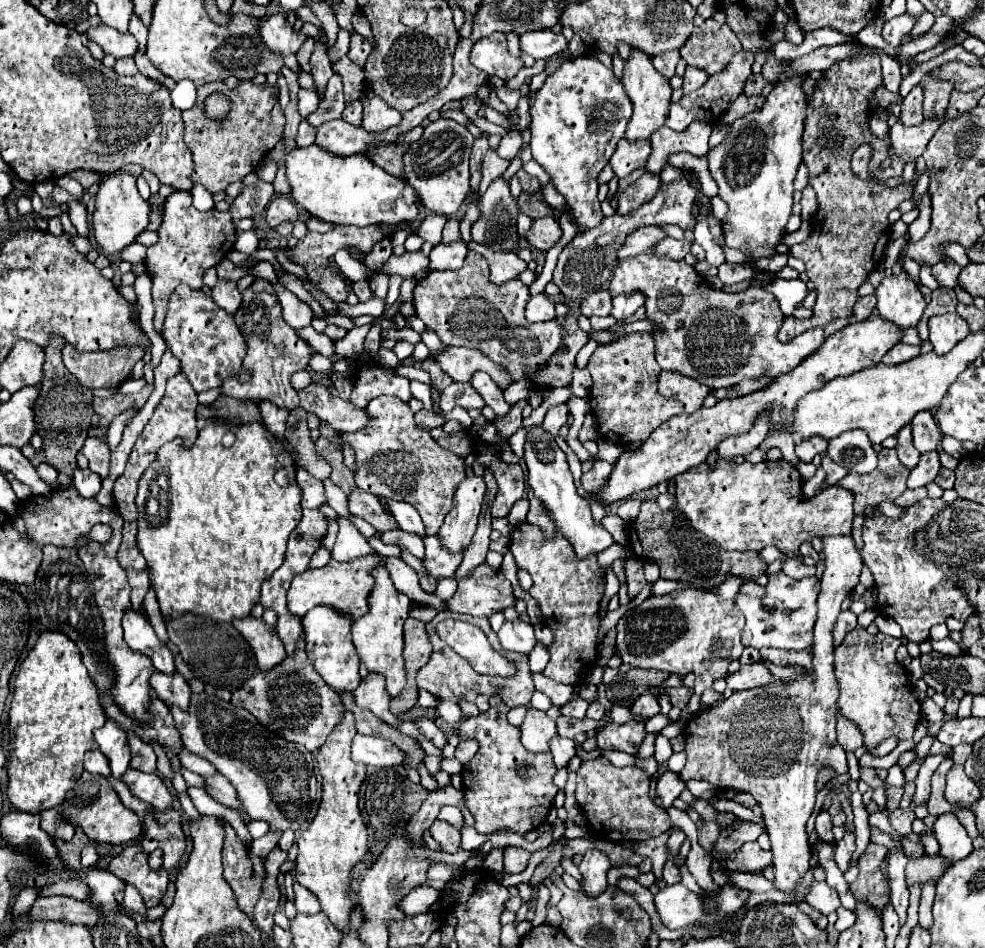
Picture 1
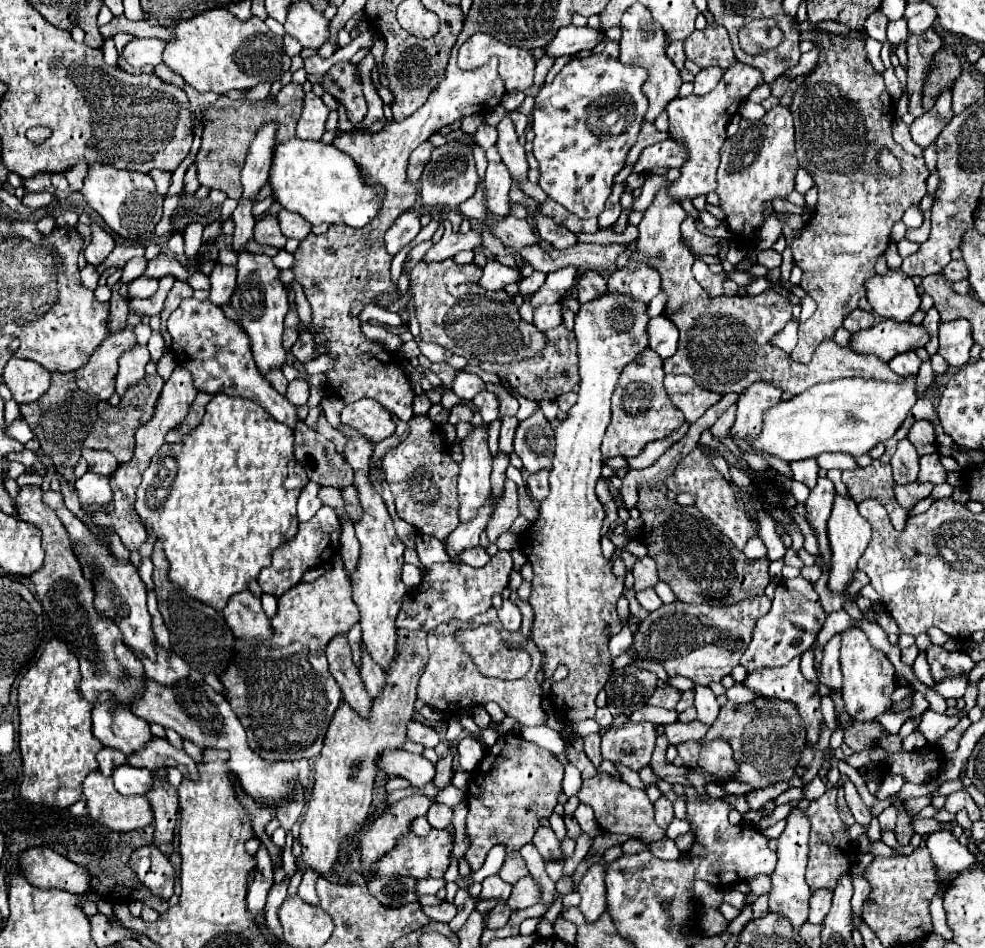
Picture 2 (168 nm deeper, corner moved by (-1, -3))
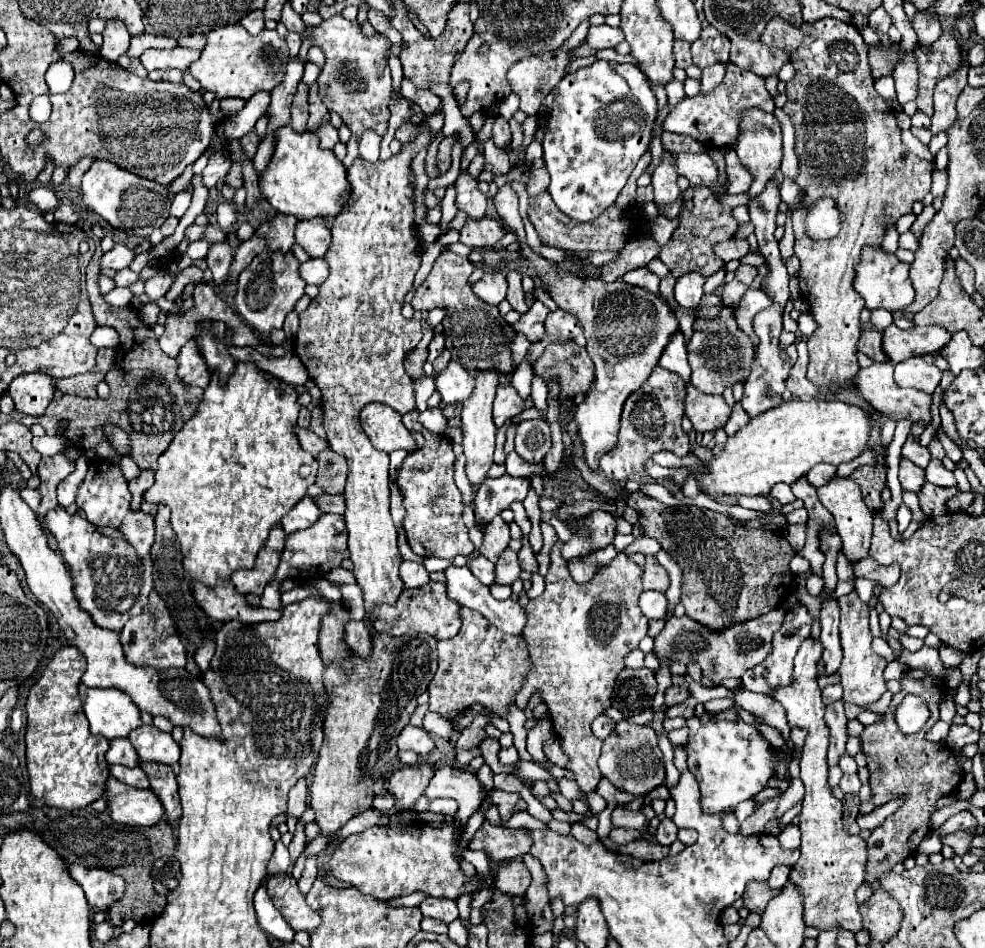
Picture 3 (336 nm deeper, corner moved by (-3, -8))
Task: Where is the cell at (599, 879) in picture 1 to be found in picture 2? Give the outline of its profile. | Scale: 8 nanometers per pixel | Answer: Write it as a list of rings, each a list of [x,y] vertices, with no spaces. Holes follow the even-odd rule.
[[[597,863],[593,865],[587,875],[579,883],[579,893],[581,893],[581,903],[579,911],[583,913],[587,923],[595,923],[603,913],[605,913],[605,871],[603,865]]]

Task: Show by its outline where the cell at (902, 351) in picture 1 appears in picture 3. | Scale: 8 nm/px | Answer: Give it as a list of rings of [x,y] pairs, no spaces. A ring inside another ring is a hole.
[[[909,358],[895,364],[895,382],[905,388],[917,388],[933,394],[939,386],[941,370],[935,364],[927,364],[923,358]]]

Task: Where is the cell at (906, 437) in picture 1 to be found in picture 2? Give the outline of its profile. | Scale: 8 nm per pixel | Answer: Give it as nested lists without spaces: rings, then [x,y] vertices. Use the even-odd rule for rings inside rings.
[[[903,439],[897,445],[897,451],[891,459],[891,467],[893,467],[893,479],[899,485],[905,483],[913,483],[917,481],[917,473],[919,473],[919,455],[915,451],[915,447]]]

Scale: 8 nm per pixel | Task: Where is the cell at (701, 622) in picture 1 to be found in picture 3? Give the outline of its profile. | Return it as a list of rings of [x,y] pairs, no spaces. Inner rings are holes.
[[[775,608],[763,616],[757,616],[755,620],[747,620],[745,624],[733,624],[731,628],[723,628],[721,632],[711,632],[709,628],[703,628],[703,624],[691,620],[689,616],[671,616],[665,622],[665,628],[655,638],[653,652],[659,660],[667,660],[671,664],[697,662],[705,678],[709,678],[715,684],[721,684],[721,680],[725,678],[741,678],[747,668],[765,660],[765,656],[771,652],[771,638],[783,622],[783,614],[783,608]]]

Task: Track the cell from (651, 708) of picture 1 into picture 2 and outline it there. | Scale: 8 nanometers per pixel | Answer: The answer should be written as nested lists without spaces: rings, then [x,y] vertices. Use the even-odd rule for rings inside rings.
[[[657,687],[655,693],[651,695],[651,699],[647,701],[647,705],[655,705],[655,707],[665,707],[665,709],[675,709],[677,701],[681,699],[681,691],[673,689],[673,687]]]

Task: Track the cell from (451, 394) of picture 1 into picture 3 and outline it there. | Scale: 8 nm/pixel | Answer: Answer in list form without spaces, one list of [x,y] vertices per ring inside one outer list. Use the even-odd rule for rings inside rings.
[[[509,384],[509,386],[499,386],[495,400],[493,400],[493,422],[495,426],[501,426],[507,418],[515,418],[519,416],[525,408],[531,408],[533,402],[529,400],[521,400],[517,390]]]

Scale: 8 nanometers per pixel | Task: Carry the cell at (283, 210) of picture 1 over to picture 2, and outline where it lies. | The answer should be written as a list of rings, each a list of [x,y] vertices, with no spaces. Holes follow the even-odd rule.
[[[281,209],[277,213],[277,217],[281,219],[281,231],[283,231],[285,237],[293,237],[297,241],[303,241],[311,233],[313,225],[307,223],[305,219],[301,219],[301,215],[297,215],[297,213]]]

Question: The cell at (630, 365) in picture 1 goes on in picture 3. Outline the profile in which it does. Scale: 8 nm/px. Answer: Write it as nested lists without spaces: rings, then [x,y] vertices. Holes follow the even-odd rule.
[[[655,366],[647,384],[635,390],[623,406],[621,414],[621,428],[617,446],[601,458],[601,470],[607,480],[611,482],[625,482],[625,480],[641,480],[645,476],[643,468],[647,460],[659,450],[671,450],[677,456],[685,456],[689,452],[689,438],[681,430],[683,418],[683,390],[685,382],[679,374],[673,374],[661,366]]]

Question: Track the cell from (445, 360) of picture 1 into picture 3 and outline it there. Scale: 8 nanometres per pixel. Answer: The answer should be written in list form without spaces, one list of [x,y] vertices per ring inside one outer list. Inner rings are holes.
[[[551,342],[551,344],[547,344],[545,354],[537,362],[533,362],[533,374],[543,378],[547,384],[553,378],[557,378],[559,380],[559,390],[561,390],[559,402],[563,404],[565,400],[573,398],[577,392],[587,392],[589,390],[589,386],[593,382],[593,362],[591,362],[587,350],[583,346],[577,346],[575,342],[561,342],[561,344]]]

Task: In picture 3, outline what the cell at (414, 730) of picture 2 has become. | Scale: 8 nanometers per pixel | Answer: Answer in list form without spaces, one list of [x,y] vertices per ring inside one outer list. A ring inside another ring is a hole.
[[[409,724],[409,726],[403,728],[403,732],[399,734],[397,746],[399,746],[399,750],[413,750],[413,752],[417,752],[419,756],[427,756],[427,754],[435,748],[435,742],[433,742],[433,738],[429,736],[429,732],[425,732],[423,728],[417,728],[417,726],[413,726],[413,724]]]

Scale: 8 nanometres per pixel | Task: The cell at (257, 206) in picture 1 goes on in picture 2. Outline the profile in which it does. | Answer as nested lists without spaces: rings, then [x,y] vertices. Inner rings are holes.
[[[265,123],[257,131],[257,137],[247,151],[245,167],[241,171],[243,197],[255,197],[259,193],[259,189],[267,183],[271,159],[273,159],[275,133],[277,133],[277,123]]]

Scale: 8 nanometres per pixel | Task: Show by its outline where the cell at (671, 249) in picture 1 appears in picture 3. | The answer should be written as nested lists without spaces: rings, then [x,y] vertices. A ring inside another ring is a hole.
[[[731,238],[731,240],[715,244],[713,252],[715,252],[715,256],[723,258],[725,262],[739,260],[739,258],[743,258],[749,252],[749,244],[747,244],[747,240],[735,240],[735,238]]]

